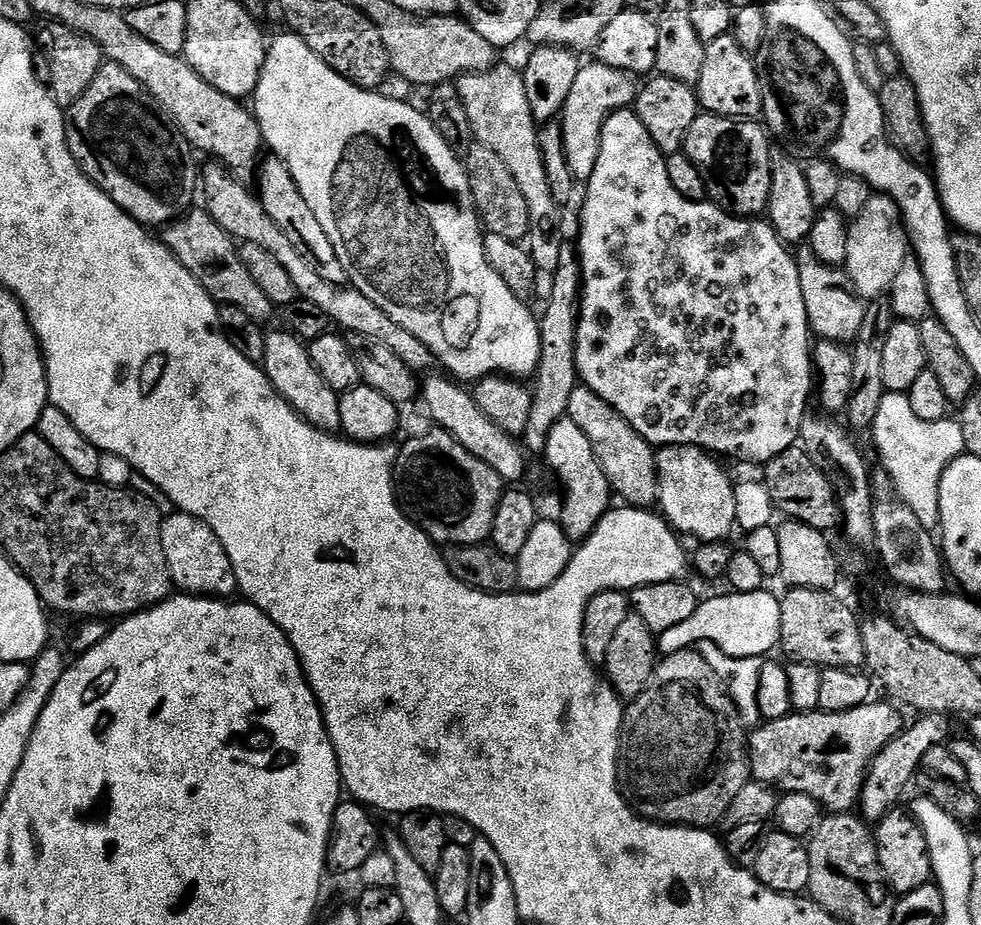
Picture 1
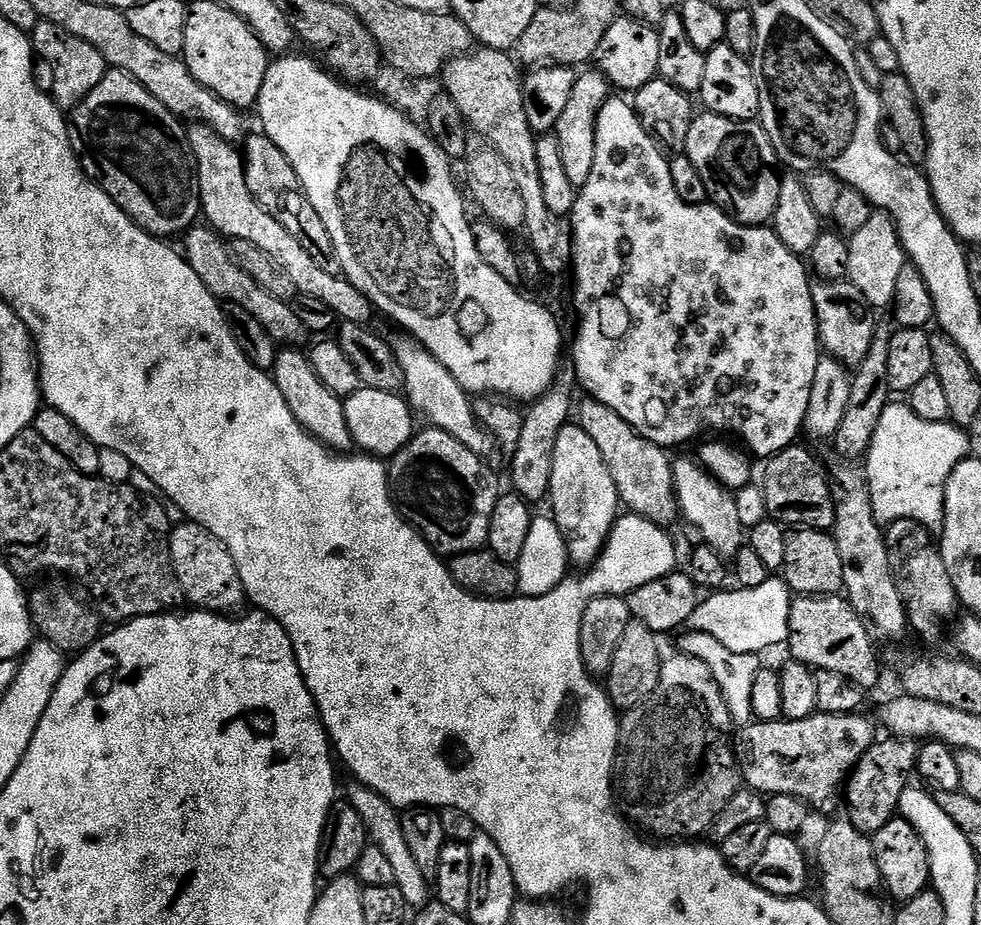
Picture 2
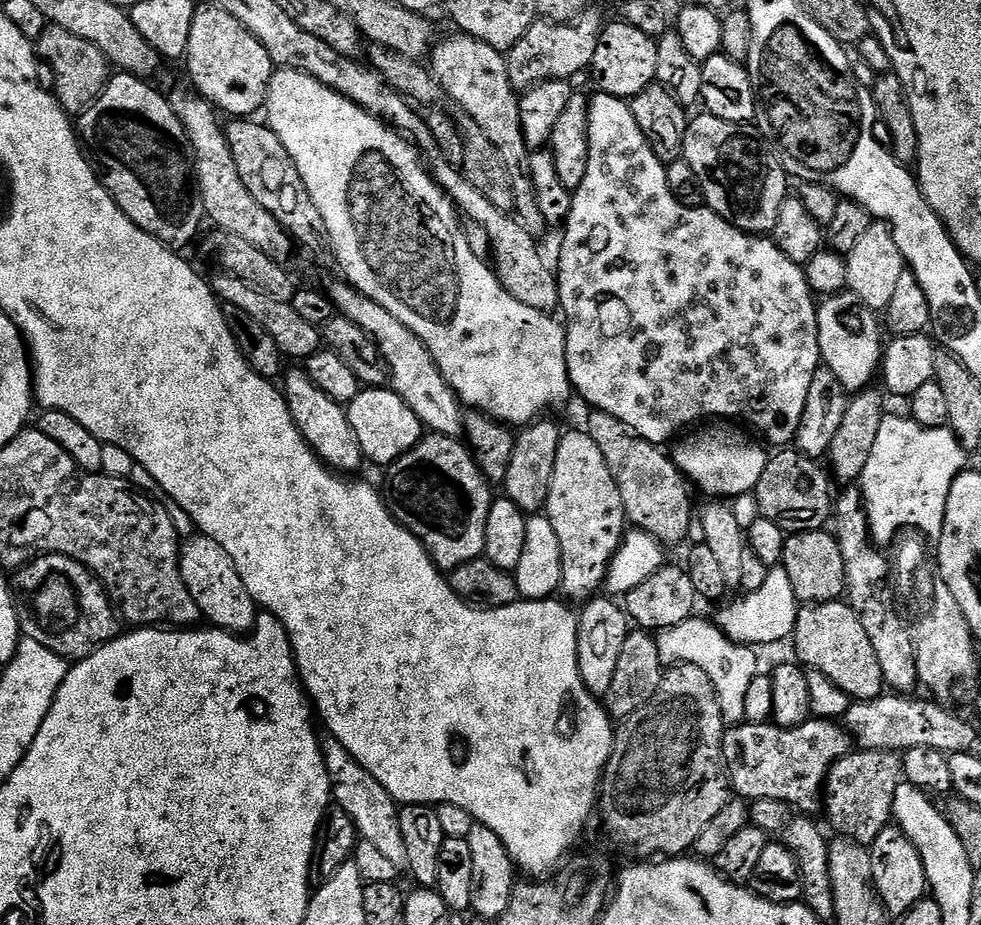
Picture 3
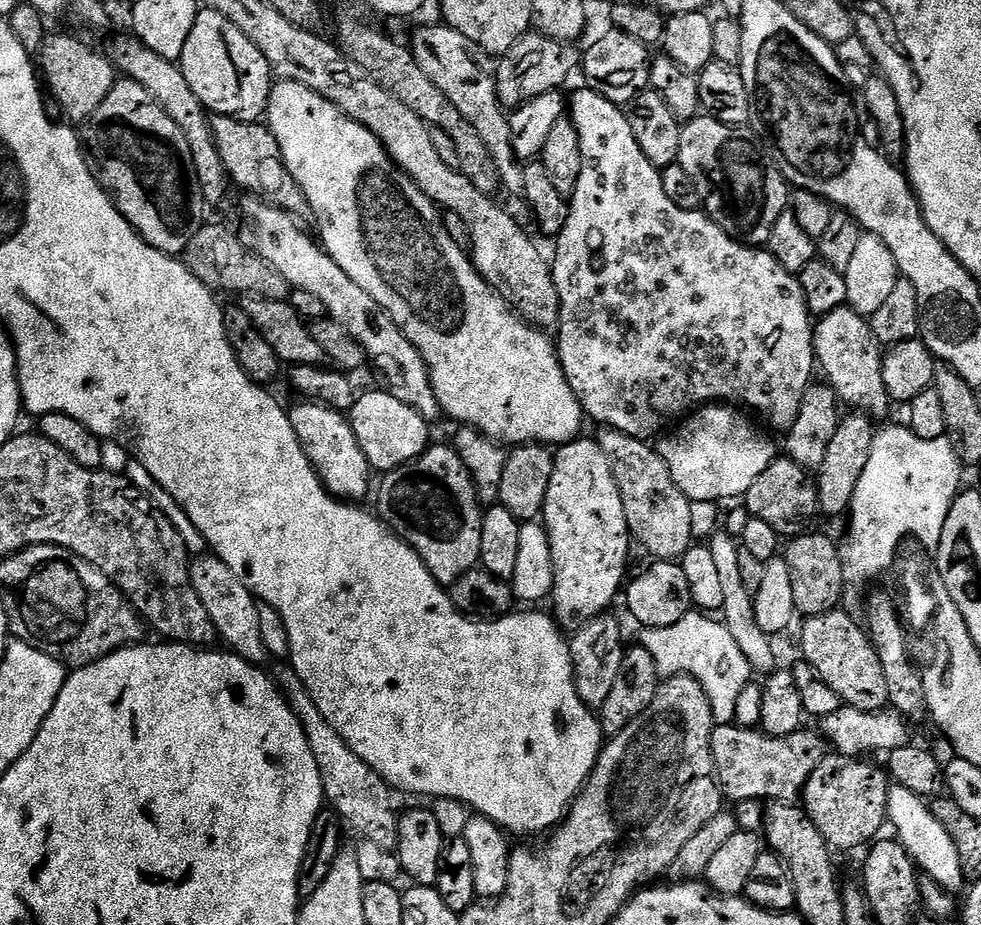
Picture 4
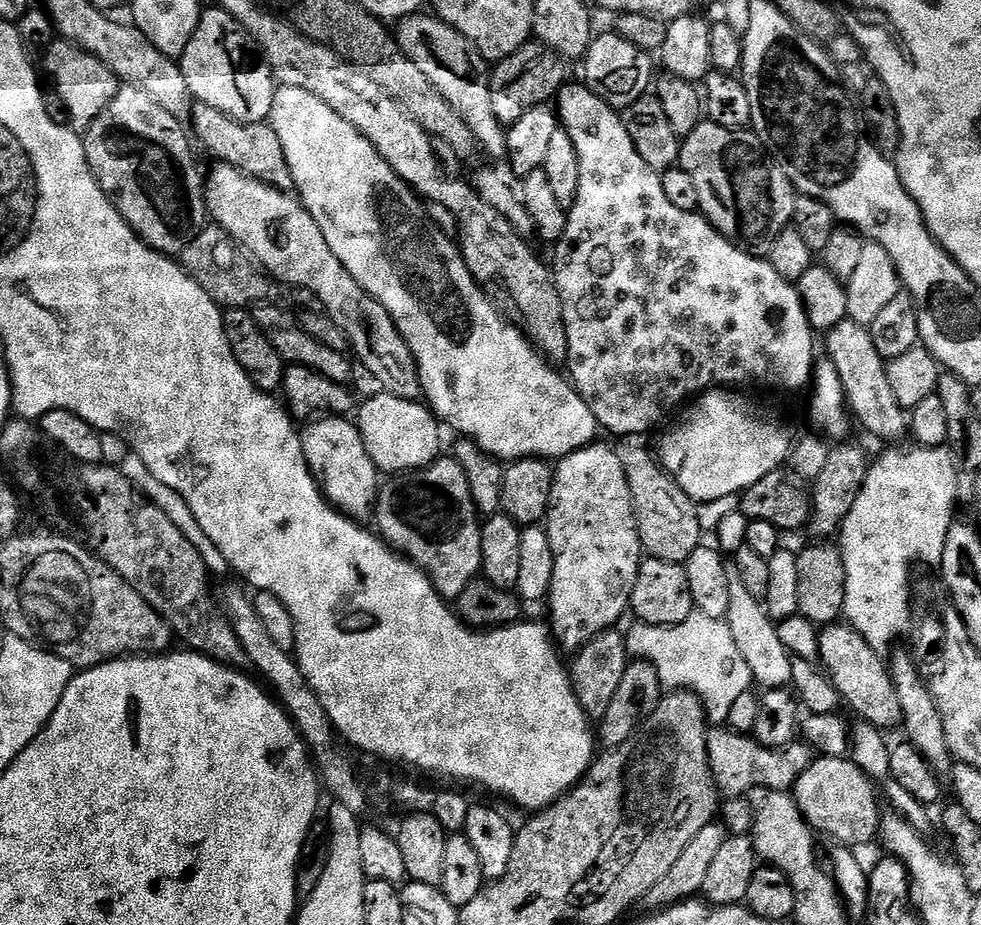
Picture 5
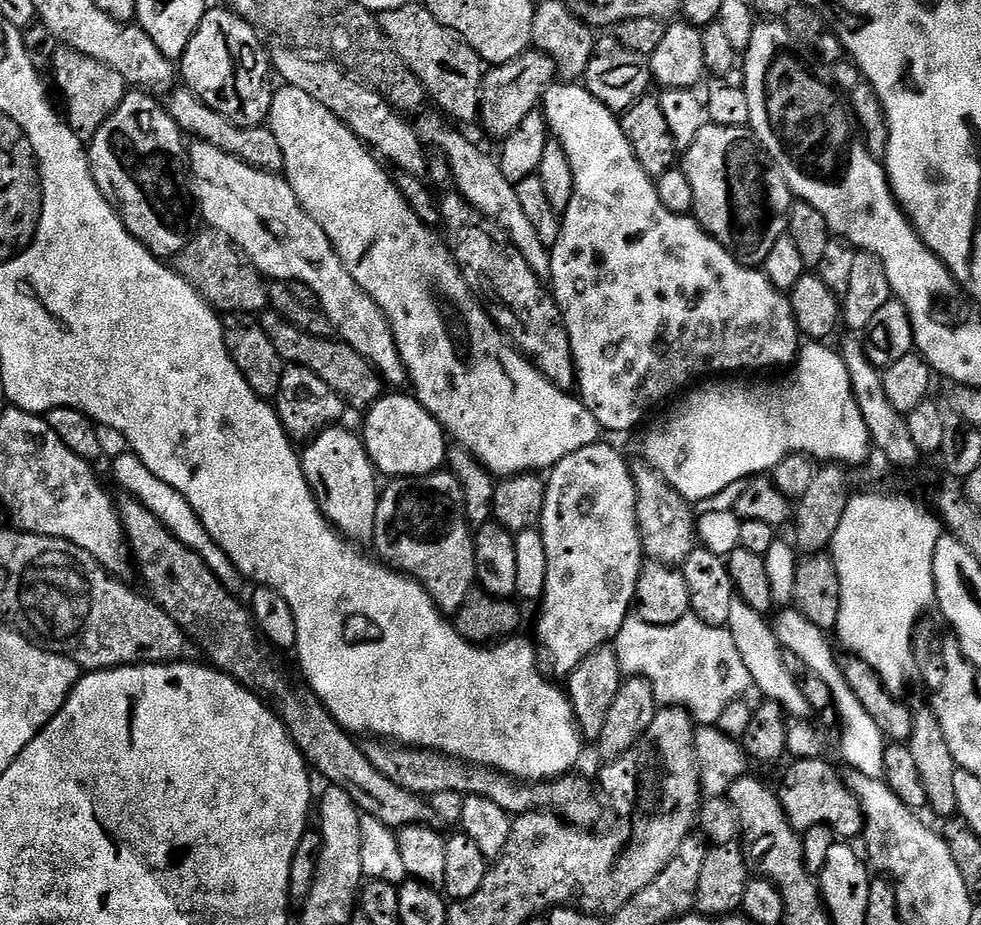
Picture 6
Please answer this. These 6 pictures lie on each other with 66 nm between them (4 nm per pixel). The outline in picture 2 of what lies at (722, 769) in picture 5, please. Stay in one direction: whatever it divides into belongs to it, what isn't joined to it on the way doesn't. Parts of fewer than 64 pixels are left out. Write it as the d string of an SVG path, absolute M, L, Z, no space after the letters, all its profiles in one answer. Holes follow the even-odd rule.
M817 711L816 715L810 718L802 718L801 720L786 720L783 718L779 720L762 720L743 725L743 727L735 733L734 751L736 753L736 766L740 769L741 781L743 781L747 787L751 788L752 791L761 793L765 797L777 796L778 794L790 794L794 798L801 800L803 804L807 804L813 813L821 812L822 815L829 815L828 817L831 817L833 815L831 812L836 808L836 800L838 804L838 797L841 795L842 785L847 781L848 777L852 775L852 769L855 768L860 759L868 753L870 746L877 739L877 736L878 733L872 729L871 722L864 717L864 714L839 716L838 714L826 714L825 712Z

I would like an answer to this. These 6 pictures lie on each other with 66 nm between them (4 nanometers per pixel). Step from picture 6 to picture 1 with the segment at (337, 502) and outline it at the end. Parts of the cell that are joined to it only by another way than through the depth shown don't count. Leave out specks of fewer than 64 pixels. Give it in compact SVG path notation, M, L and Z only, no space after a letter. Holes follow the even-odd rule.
M291 331L271 332L265 335L266 350L262 367L268 380L278 390L278 394L285 402L302 417L307 424L323 432L339 433L342 429L342 410L340 409L340 396L314 370L314 362L310 362L308 344Z

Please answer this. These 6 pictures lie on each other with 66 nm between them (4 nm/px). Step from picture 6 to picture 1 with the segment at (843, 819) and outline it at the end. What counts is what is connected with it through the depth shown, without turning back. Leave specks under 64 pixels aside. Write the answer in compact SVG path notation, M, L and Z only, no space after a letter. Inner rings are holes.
M929 712L919 717L917 724L909 723L907 727L893 738L876 757L860 792L858 812L865 821L878 822L897 807L904 796L904 791L912 784L916 771L921 771L930 746L948 744L953 735L953 717L943 712ZM912 724L912 725L911 725ZM949 735L949 736L948 736Z

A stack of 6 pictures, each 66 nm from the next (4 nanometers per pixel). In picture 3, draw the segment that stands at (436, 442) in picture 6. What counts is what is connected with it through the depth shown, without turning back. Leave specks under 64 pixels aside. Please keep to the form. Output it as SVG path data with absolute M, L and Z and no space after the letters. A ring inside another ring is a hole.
M365 387L354 398L351 404L347 405L350 426L354 426L354 434L358 434L358 442L362 446L365 457L381 466L392 464L402 454L406 454L422 439L422 425L420 419L398 398L391 387L382 388Z

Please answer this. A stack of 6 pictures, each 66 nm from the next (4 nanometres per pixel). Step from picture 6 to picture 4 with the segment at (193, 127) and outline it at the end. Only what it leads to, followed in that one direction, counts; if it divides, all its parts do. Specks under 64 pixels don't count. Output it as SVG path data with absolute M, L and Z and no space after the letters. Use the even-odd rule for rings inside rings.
M213 115L211 121L212 136L216 139L224 168L227 169L231 183L235 187L237 184L238 187L245 188L253 197L270 203L275 208L285 208L297 218L303 217L303 212L309 211L304 191L290 174L278 138L267 123L217 115Z

